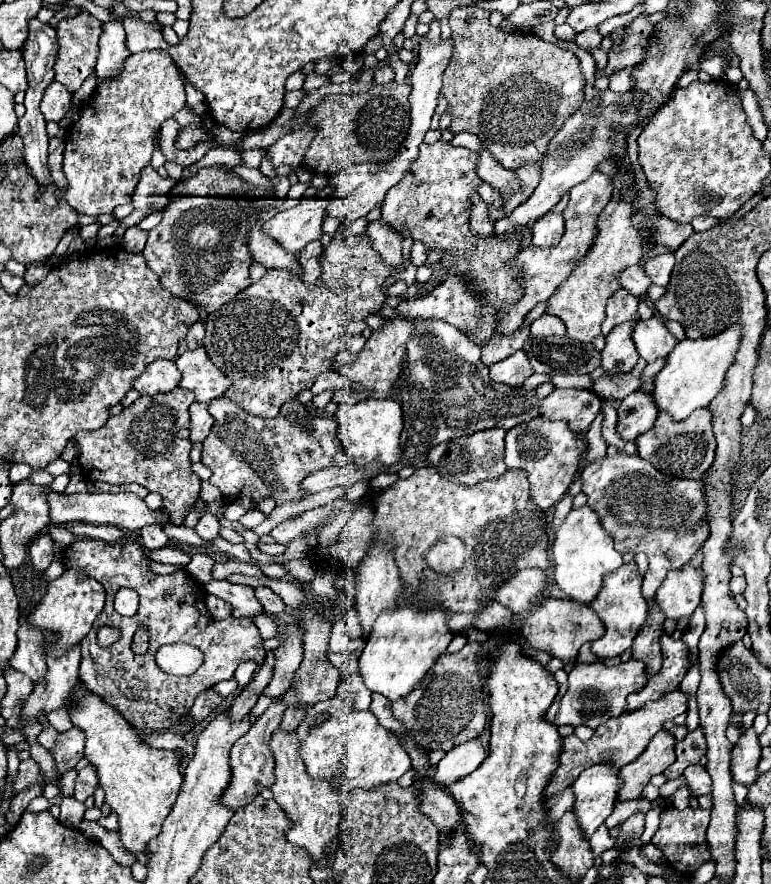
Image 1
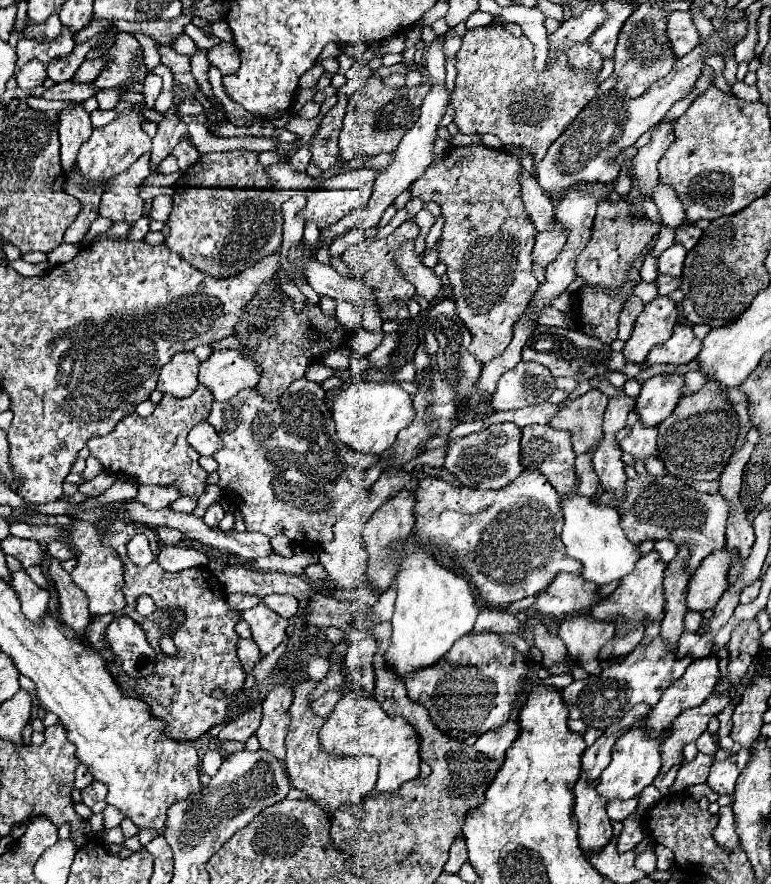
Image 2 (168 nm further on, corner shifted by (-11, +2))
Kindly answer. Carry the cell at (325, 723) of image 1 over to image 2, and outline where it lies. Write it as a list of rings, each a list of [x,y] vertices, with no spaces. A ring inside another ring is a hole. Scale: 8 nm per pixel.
[[[349,691],[335,707],[335,711],[327,717],[325,725],[319,731],[319,741],[321,747],[327,753],[333,755],[357,755],[357,753],[369,753],[373,757],[377,757],[381,761],[381,771],[379,771],[379,781],[377,781],[377,789],[381,787],[381,791],[395,791],[397,787],[401,787],[405,781],[411,781],[415,777],[419,777],[419,737],[417,731],[413,729],[413,725],[409,725],[403,717],[389,717],[381,705],[377,705],[377,701],[369,695],[365,697],[365,693],[361,691]]]

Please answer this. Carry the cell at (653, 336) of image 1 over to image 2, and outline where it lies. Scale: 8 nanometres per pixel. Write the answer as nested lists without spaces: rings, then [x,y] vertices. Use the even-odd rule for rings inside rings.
[[[677,325],[671,339],[663,345],[651,349],[647,363],[649,365],[685,365],[697,357],[701,351],[701,341],[693,335],[689,325]]]

